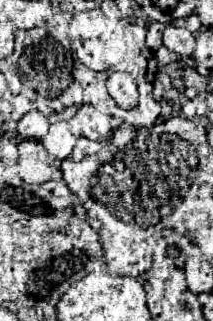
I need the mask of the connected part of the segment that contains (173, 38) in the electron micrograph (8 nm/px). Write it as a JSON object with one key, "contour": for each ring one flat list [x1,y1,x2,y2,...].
{"contour":[[169,25,163,33,163,45,171,55,189,57,193,51,193,45,195,45,195,35,185,29]]}

